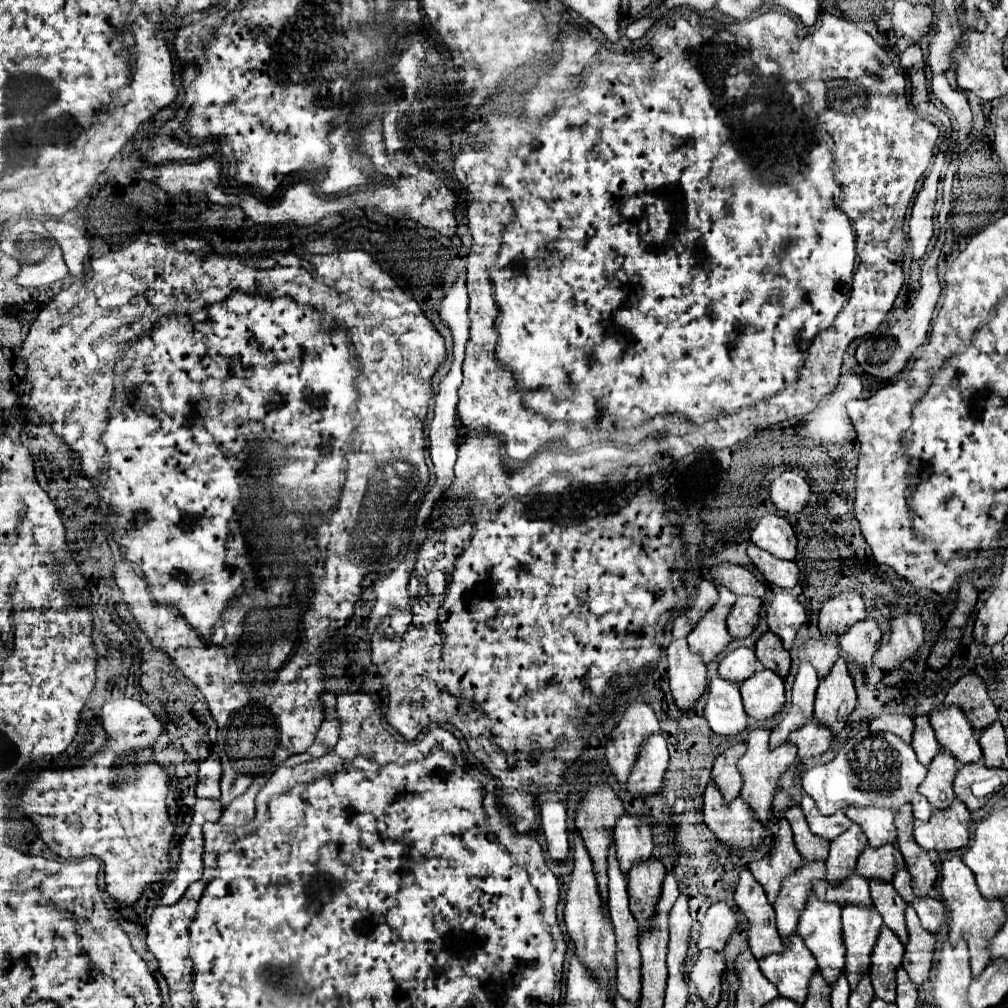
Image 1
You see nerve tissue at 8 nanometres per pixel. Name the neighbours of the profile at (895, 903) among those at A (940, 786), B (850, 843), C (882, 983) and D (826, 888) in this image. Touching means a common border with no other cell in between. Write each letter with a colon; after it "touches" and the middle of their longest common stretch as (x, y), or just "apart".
A: apart
B: apart
C: touches (895, 934)
D: touches (870, 893)

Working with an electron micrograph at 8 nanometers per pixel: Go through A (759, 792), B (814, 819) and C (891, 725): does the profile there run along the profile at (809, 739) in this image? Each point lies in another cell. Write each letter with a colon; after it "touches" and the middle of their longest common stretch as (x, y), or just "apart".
A: touches (795, 748)
B: apart
C: apart

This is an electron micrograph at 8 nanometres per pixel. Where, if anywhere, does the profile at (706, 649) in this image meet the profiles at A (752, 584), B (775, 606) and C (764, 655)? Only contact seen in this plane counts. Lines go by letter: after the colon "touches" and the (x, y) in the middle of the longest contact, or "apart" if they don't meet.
A: touches (726, 588)
B: apart
C: apart

